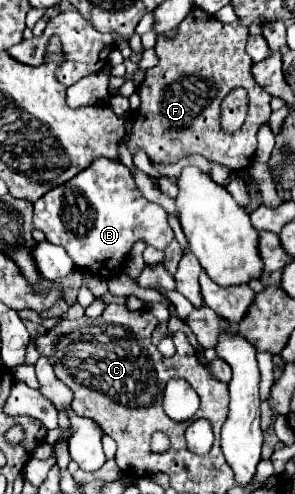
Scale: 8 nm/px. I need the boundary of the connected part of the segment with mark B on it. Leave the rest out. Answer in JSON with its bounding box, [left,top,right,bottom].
[33,159,173,279]

